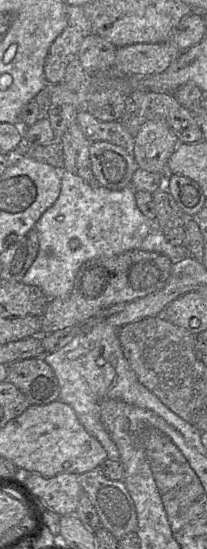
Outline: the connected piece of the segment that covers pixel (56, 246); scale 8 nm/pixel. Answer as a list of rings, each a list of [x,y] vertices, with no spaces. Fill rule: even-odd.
[[[67,170],[61,174],[61,191],[56,202],[47,209],[35,225],[38,234],[38,255],[26,274],[22,278],[25,285],[39,287],[49,299],[67,296],[74,285],[80,267],[87,261],[95,258],[109,258],[135,249],[157,252],[168,256],[172,262],[181,261],[189,256],[186,246],[173,245],[167,241],[158,229],[151,229],[149,221],[136,205],[135,191],[131,185],[122,190],[110,190],[98,186],[92,187],[82,178]],[[72,239],[80,242],[80,247],[72,250],[69,243]]]

